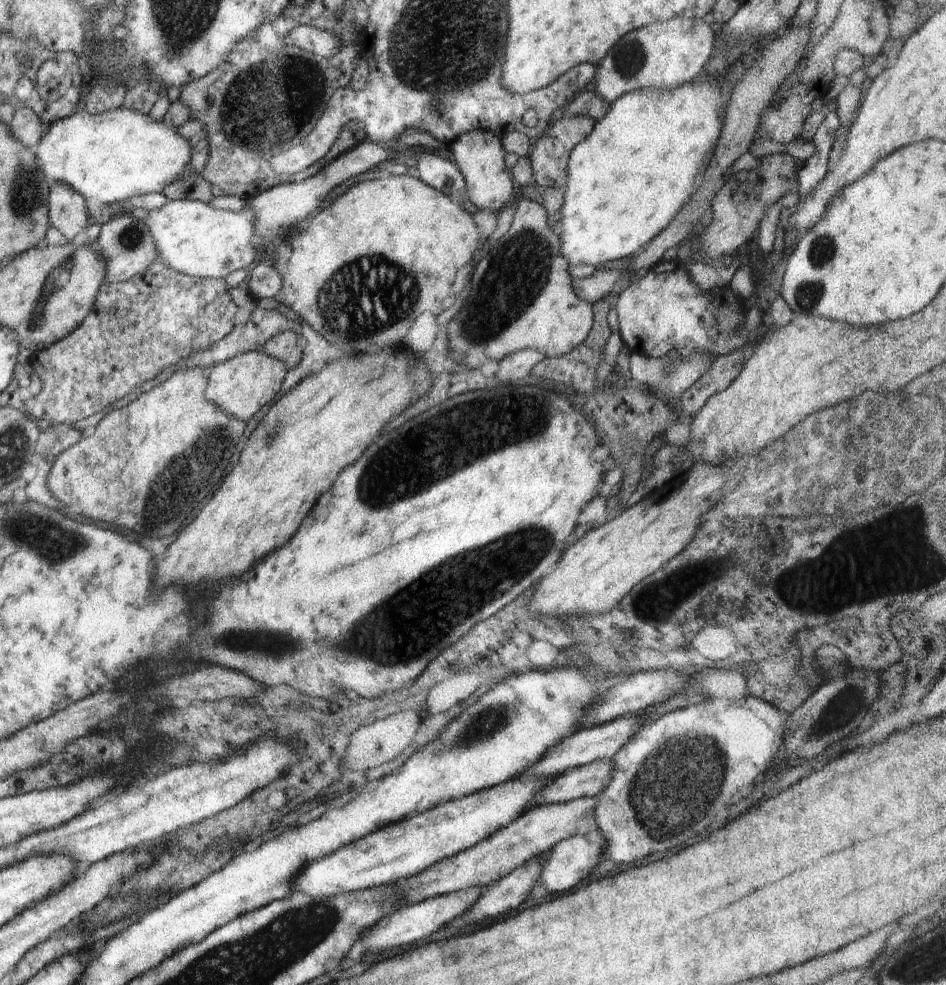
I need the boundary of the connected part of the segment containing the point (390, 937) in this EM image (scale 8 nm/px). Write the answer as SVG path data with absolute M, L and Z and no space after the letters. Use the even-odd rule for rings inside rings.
M479 887L467 888L463 891L433 896L416 904L403 905L394 910L390 916L380 918L374 926L362 930L360 940L366 943L370 952L378 952L378 950L384 950L384 948L394 948L394 946L406 946L406 944L412 944L416 940L422 940L422 938L430 936L432 932L450 924L458 916L462 916L480 898L482 891L483 889Z

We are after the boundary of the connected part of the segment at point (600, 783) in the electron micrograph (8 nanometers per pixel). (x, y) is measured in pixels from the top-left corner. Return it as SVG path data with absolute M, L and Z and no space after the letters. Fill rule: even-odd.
M597 760L562 773L548 785L534 805L566 802L578 797L598 797L613 777L612 760Z

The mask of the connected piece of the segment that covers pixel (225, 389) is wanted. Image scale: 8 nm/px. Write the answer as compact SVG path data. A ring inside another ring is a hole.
M264 351L238 353L234 358L222 361L208 370L204 398L228 414L248 422L264 404L272 402L282 386L288 369L286 366L284 361Z

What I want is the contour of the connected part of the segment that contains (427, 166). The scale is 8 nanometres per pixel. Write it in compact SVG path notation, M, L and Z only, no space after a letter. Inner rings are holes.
M422 153L418 156L415 174L428 186L447 195L466 188L464 177L455 162L436 154Z

